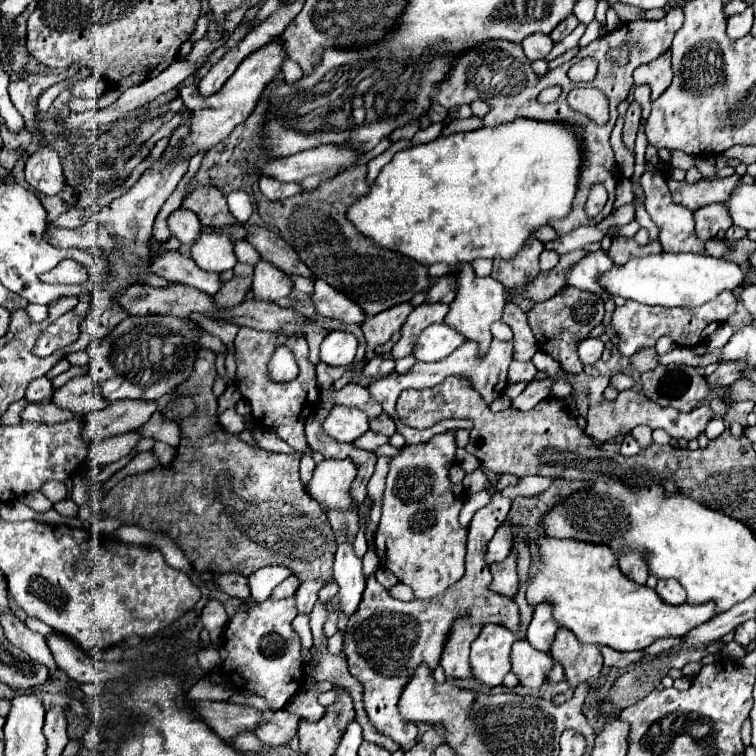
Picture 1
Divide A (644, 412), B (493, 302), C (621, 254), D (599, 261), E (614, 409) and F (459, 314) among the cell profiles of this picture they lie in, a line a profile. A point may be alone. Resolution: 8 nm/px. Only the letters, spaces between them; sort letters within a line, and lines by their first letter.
A E
B F
C
D

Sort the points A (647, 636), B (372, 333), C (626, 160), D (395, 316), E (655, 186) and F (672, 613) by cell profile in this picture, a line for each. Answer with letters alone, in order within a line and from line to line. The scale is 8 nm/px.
A F
B D
C
E

